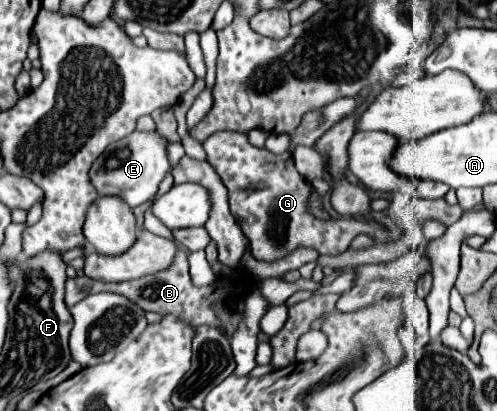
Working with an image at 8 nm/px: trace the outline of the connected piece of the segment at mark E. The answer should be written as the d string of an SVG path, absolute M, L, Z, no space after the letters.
M133 132L123 140L109 144L107 150L93 162L89 170L89 180L97 190L97 194L123 198L131 208L149 202L155 196L159 182L165 178L169 170L165 144L167 140L163 140L157 132L151 132L151 134Z

